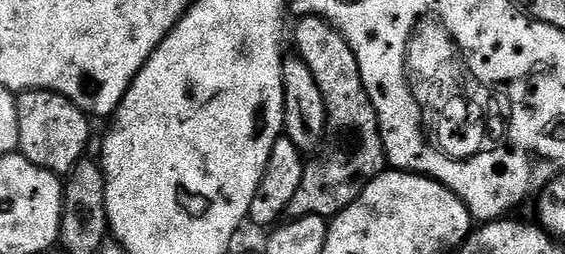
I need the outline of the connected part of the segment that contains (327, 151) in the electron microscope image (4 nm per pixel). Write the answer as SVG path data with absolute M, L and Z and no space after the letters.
M302 18L296 23L297 31L293 38L297 41L296 53L311 68L311 76L319 84L325 101L325 111L329 114L329 123L325 126L325 137L320 147L318 158L310 157L305 163L303 180L299 184L299 192L295 192L294 198L287 211L290 219L302 218L303 216L319 216L326 220L332 220L346 210L352 202L361 195L363 188L371 180L375 180L387 169L385 160L385 149L381 139L381 129L375 108L363 88L363 80L359 72L359 64L355 60L355 52L347 44L347 40L330 22L323 18Z

